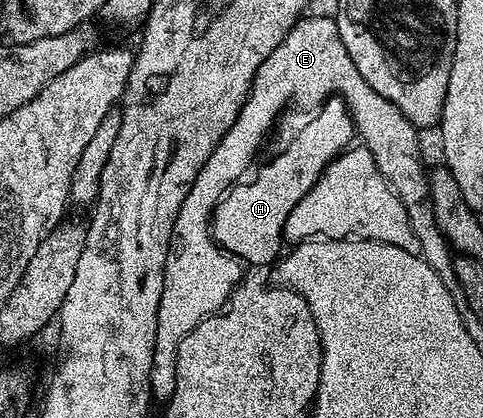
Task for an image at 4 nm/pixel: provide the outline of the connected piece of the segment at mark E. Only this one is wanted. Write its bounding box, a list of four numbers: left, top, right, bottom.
[150,16,452,402]

